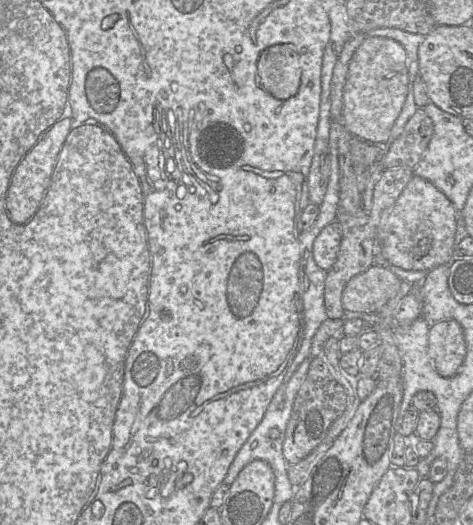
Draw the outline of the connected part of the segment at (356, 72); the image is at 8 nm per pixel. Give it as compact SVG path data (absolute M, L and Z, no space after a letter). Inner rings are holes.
M368 37L357 48L345 81L335 76L331 84L331 116L339 120L355 137L369 143L385 143L405 102L409 78L404 47L391 38ZM344 83L344 88L341 89Z

